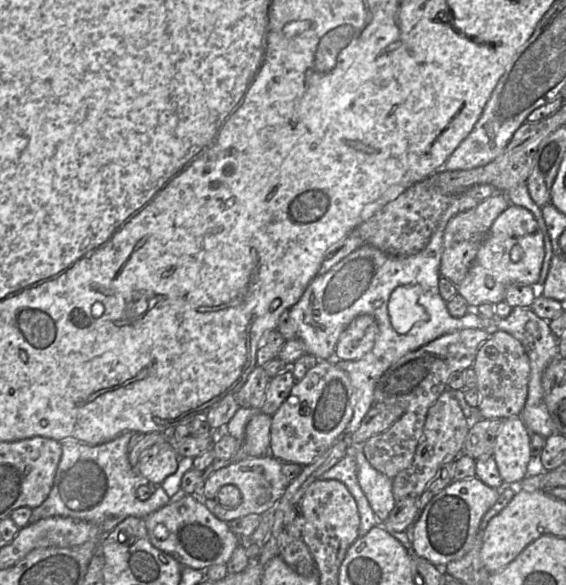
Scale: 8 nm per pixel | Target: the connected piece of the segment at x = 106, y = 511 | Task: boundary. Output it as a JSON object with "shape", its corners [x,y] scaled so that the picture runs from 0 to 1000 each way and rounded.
{"shape":[[[235,737],[219,738],[201,750],[171,761],[154,759],[133,749],[104,754],[110,779],[101,798],[92,836],[81,855],[57,870],[53,896],[94,884],[125,884],[175,901],[182,913],[193,911],[228,882],[256,885],[265,877],[295,863],[309,843],[320,838],[322,814],[341,798],[339,781],[316,781],[314,800],[284,826],[274,831],[260,855],[247,855],[240,839],[253,817],[226,785],[228,752]]]}

